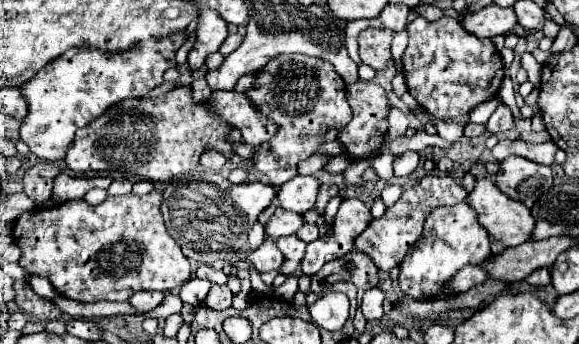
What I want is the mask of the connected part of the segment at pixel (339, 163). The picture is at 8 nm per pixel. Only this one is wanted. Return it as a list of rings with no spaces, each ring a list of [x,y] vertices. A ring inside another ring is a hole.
[[[342,153],[333,157],[333,159],[325,165],[324,170],[334,173],[345,171],[351,162],[351,159],[346,155],[346,153]]]

